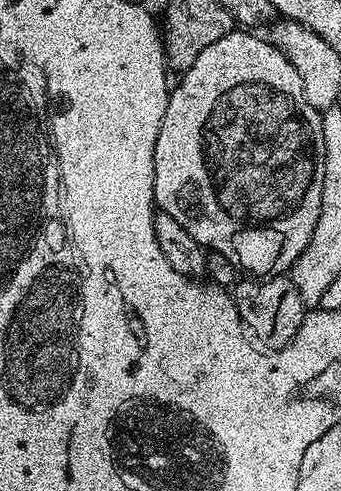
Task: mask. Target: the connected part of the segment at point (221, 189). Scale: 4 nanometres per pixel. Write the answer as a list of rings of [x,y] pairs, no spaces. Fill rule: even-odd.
[[[233,29],[225,37],[221,37],[221,41],[213,41],[213,45],[209,45],[209,49],[201,52],[201,57],[197,57],[197,61],[193,61],[193,65],[189,70],[182,72],[179,84],[170,88],[167,96],[167,108],[165,109],[165,117],[161,121],[161,129],[157,133],[157,145],[155,146],[155,203],[158,210],[164,215],[173,217],[173,221],[177,221],[177,225],[181,225],[181,229],[185,229],[185,233],[189,233],[189,237],[193,237],[193,241],[197,241],[208,252],[216,251],[219,255],[224,255],[229,262],[235,267],[240,267],[243,273],[251,277],[270,277],[272,275],[283,275],[290,272],[292,265],[297,261],[297,257],[301,257],[301,253],[309,245],[309,241],[313,237],[313,229],[317,225],[317,217],[321,213],[321,189],[325,185],[325,133],[323,132],[323,116],[319,110],[313,105],[309,105],[309,101],[305,101],[305,93],[301,89],[301,77],[297,77],[297,69],[293,69],[290,63],[282,53],[271,44],[266,38],[258,39],[258,34],[252,33],[247,29]]]

